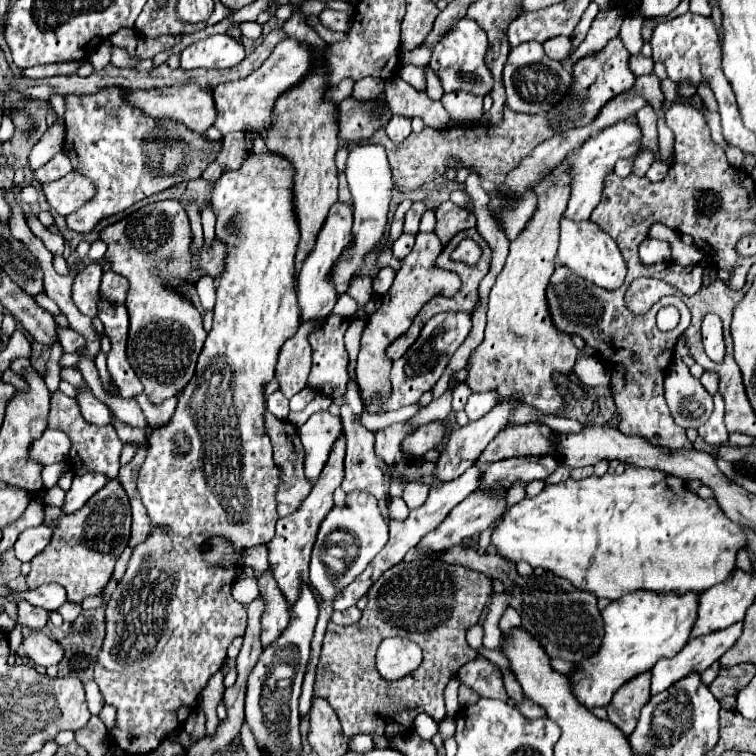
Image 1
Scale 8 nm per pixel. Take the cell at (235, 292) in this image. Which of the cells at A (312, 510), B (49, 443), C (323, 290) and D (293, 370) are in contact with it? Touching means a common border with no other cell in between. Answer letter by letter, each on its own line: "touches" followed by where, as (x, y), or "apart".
A: touches (274, 531)
B: apart
C: touches (297, 297)
D: touches (281, 348)

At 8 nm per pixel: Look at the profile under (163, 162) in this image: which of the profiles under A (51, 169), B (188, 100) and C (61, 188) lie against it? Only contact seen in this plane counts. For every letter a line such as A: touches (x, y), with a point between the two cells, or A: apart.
A: touches (68, 159)
B: touches (153, 117)
C: touches (92, 191)

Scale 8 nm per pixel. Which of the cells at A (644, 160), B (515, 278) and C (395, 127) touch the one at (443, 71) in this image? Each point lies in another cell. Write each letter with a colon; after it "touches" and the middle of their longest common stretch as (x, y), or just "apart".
A: apart
B: apart
C: apart

